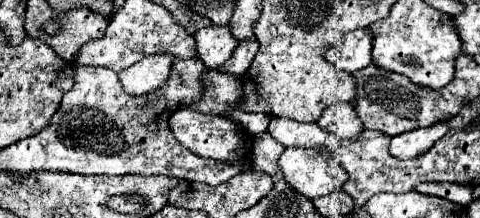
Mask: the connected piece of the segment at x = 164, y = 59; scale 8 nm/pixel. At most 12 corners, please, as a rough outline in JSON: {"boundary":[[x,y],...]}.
{"boundary":[[172,53],[146,55],[120,71],[130,95],[158,89],[170,75]]}

